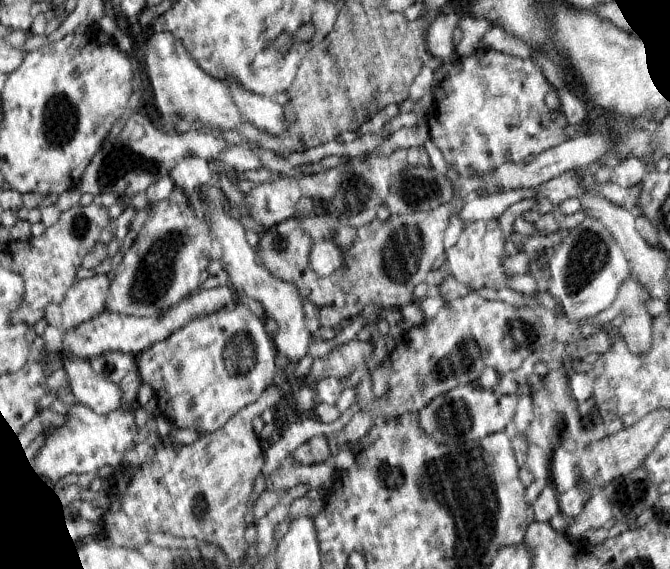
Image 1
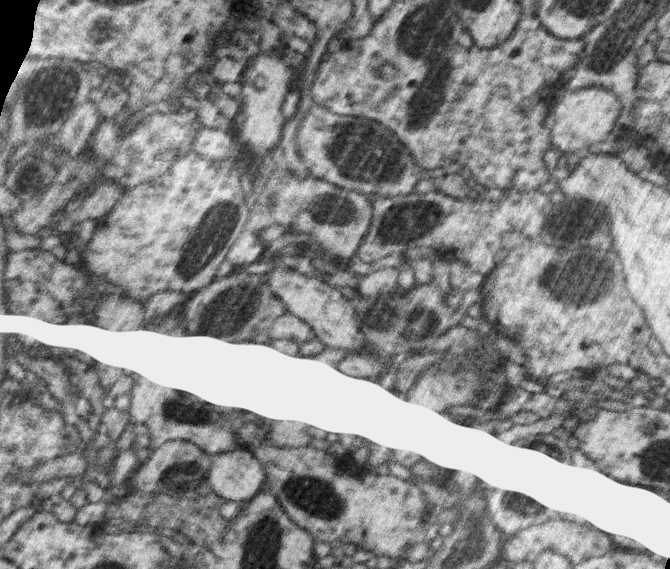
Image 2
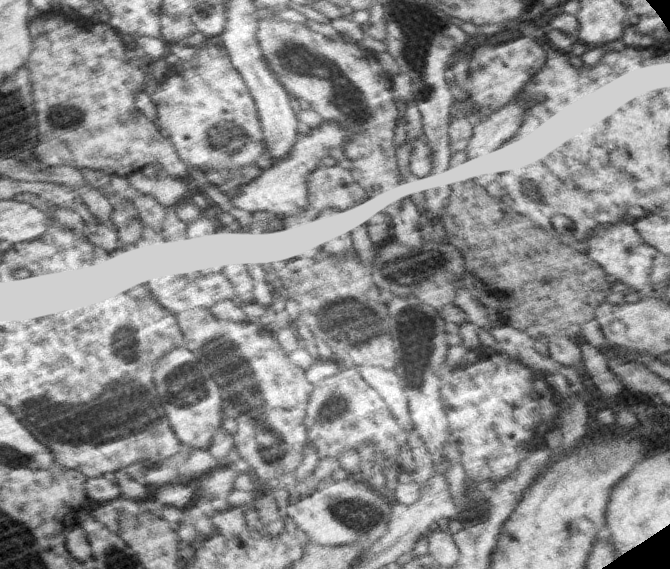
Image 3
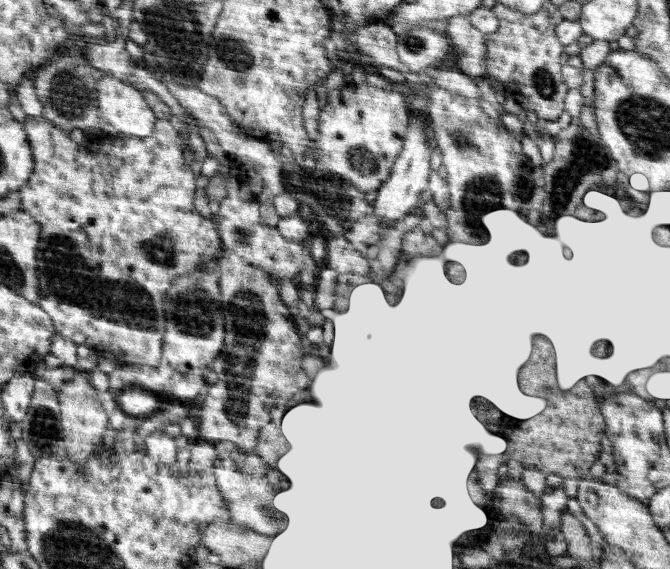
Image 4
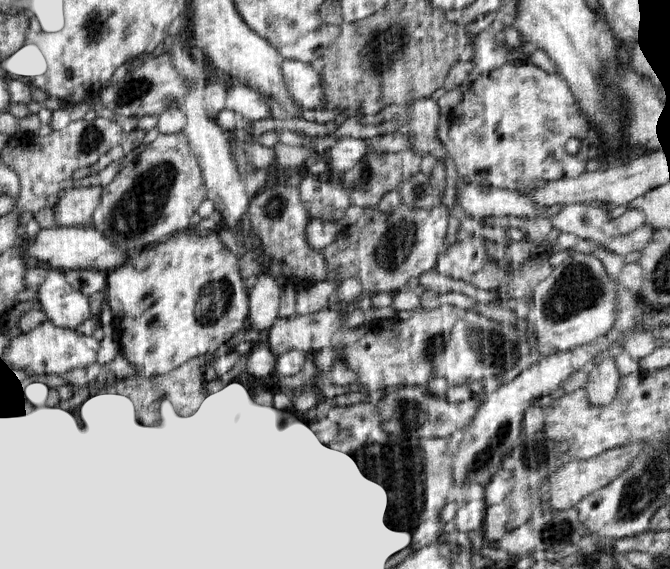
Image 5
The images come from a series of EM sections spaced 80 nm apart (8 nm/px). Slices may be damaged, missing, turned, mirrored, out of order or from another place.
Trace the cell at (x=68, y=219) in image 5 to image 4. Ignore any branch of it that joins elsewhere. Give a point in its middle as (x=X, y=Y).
(x=472, y=44)

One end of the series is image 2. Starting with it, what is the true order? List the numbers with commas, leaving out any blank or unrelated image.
2, 4, 3, 1, 5

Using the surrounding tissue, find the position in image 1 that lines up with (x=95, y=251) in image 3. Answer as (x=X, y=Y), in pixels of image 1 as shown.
(x=337, y=492)

